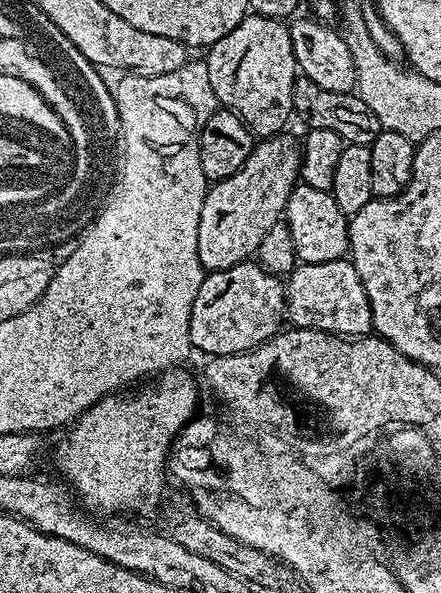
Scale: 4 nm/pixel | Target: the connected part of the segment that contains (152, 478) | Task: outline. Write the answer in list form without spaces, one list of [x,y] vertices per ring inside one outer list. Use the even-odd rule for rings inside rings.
[[[176,366],[158,373],[154,377],[155,384],[140,392],[112,394],[98,400],[66,429],[67,440],[55,448],[55,468],[64,476],[62,479],[73,489],[84,509],[95,514],[127,514],[130,508],[162,490],[163,475],[166,477],[169,472],[171,446],[181,429],[196,415],[195,407],[199,404],[200,385],[197,380],[195,385],[194,378],[185,369]]]

